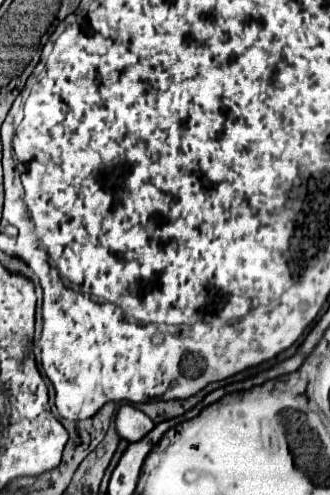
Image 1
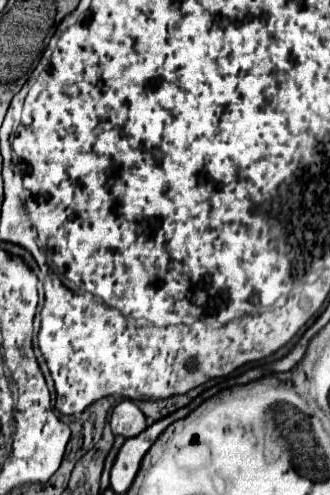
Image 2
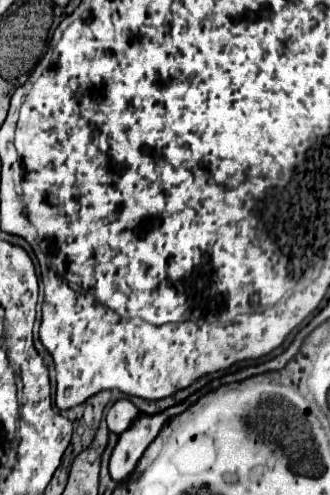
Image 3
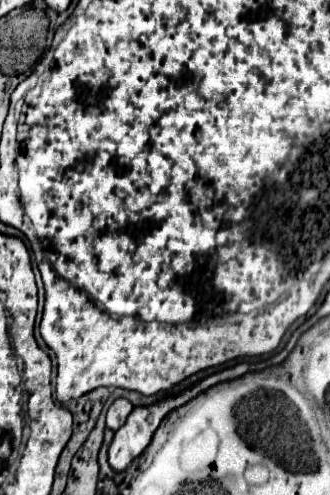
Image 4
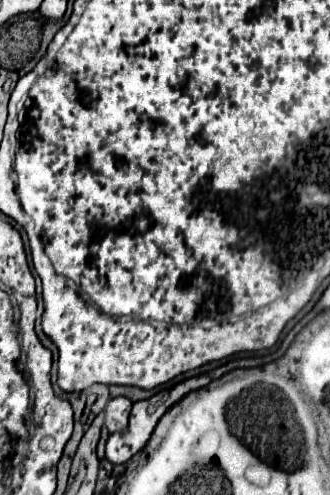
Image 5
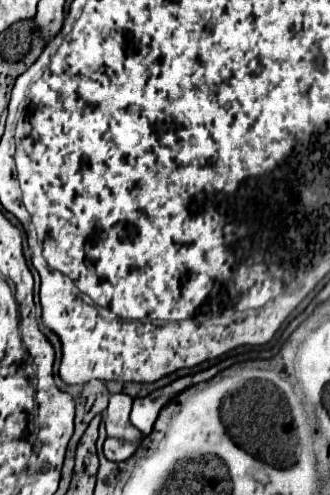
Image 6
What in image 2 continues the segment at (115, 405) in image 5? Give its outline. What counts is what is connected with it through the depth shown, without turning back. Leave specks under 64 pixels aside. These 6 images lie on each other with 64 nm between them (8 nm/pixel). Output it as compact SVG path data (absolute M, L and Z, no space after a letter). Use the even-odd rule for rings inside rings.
M124 400L114 408L112 418L110 418L110 426L112 426L114 434L120 434L124 438L132 438L132 436L144 432L144 428L148 428L148 420L134 402Z

